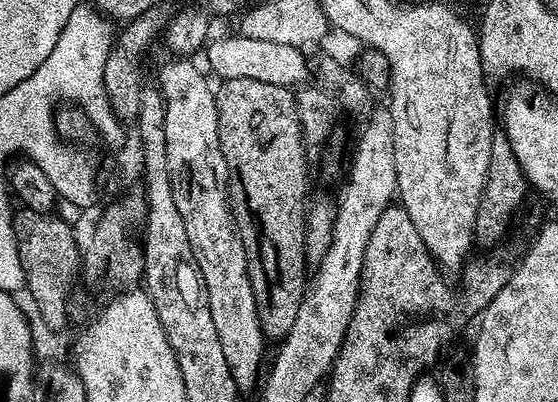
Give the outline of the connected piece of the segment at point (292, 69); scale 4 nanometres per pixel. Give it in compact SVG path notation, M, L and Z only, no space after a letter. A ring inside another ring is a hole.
M236 34L235 39L212 38L206 44L205 56L211 66L212 76L220 75L220 80L252 79L265 81L269 85L281 85L292 89L306 84L307 59L302 50L289 45L277 45L277 41L257 41L253 37ZM299 83L299 84L298 84Z

